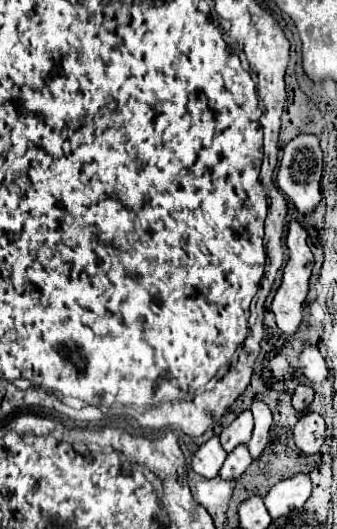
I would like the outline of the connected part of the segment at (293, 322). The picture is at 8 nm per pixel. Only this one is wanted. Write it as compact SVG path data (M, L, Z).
M292 221L288 225L286 245L288 245L288 261L286 261L286 267L284 267L282 285L278 287L278 291L274 295L274 301L272 301L272 313L276 315L278 327L286 335L292 335L292 333L296 333L296 329L298 329L298 325L302 321L302 305L304 305L306 295L308 295L308 281L310 281L310 275L312 275L314 255L312 255L310 247L308 247L308 233L306 233L304 225L298 223L298 221Z

